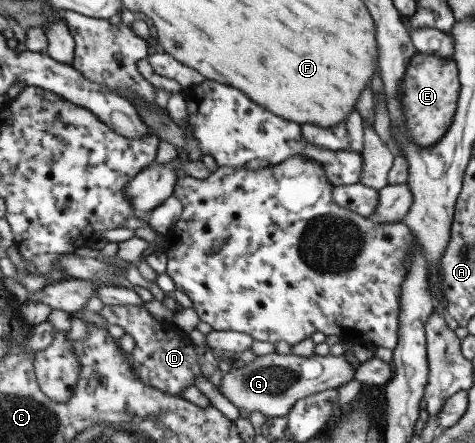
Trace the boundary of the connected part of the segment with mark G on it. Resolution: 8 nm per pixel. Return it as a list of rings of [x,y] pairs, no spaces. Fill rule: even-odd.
[[[274,352],[257,356],[248,364],[236,363],[231,370],[224,372],[220,391],[245,415],[259,411],[267,417],[284,417],[292,412],[297,401],[303,397],[355,381],[354,373],[354,365],[348,362],[344,354],[318,356],[313,353],[303,357]]]

